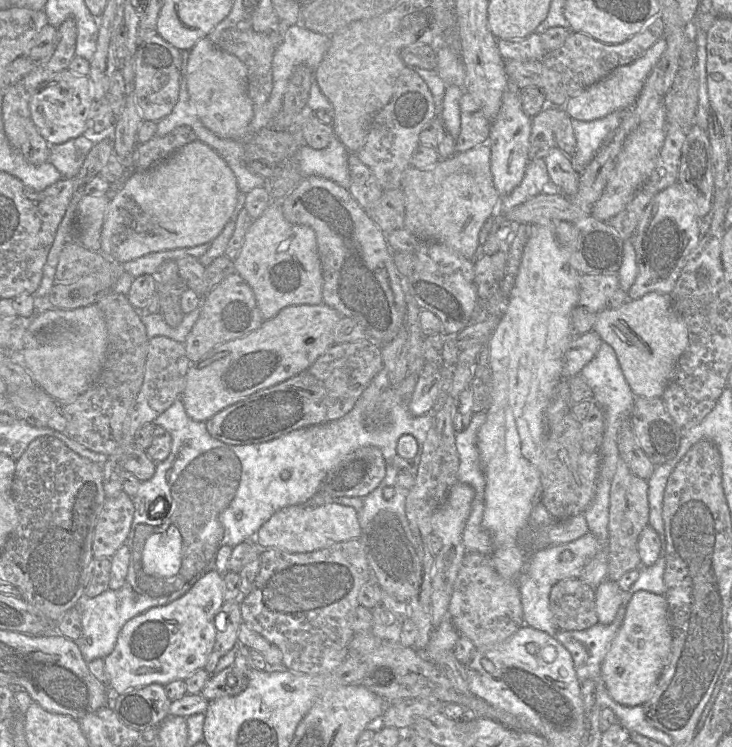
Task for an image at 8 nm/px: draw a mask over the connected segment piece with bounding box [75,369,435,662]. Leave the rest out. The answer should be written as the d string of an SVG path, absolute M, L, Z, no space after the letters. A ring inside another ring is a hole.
M382 369L363 391L353 409L341 419L301 428L267 442L245 445L227 444L212 437L206 429L205 422L191 419L186 413L182 399L175 400L153 422L154 425L159 425L169 432L170 453L164 461L156 463L153 477L141 482L136 495L132 497L135 512L126 541L131 558L125 582L121 588L108 589L93 598L82 596L75 606L80 613L82 623L82 635L76 642L85 661L104 659L113 651L118 635L128 620L150 608L163 606L178 599L192 587L196 580L215 569L215 556L221 546L234 547L255 539L259 528L275 512L288 506L307 504L311 497L318 493L328 472L344 456L360 447L373 446L380 449L386 463L385 477L365 498L340 497L334 498L333 501L353 507L359 513L361 528L366 527L383 510L395 512L419 555L422 555L425 546L430 551L418 532L413 533L410 529L405 512L406 498L410 489L399 485L397 480L401 470L409 471L416 479L423 444L435 416L433 409L421 416L410 413L408 405L416 380L416 375L408 374L398 386L393 386L386 370ZM372 404L376 405L380 413L380 422L376 426L368 425L365 421L365 411ZM408 434L414 436L418 444L417 454L411 459L405 459L398 453L399 440ZM161 503L165 503L165 507L162 504L160 512L152 518L154 506L159 507Z

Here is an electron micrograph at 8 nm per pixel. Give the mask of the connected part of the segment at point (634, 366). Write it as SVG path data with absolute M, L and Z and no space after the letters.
M657 292L626 301L615 309L603 309L597 315L594 330L614 349L635 397L660 398L688 344L686 323L674 308L671 296Z

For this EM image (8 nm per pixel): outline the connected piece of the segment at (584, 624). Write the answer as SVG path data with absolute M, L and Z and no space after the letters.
M580 578L557 582L551 589L549 602L559 631L586 630L598 623L595 589Z

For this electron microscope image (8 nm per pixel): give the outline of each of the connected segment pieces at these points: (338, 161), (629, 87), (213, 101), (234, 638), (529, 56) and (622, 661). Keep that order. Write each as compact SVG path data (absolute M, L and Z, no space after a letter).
M334 134L330 144L323 149L314 149L305 144L297 152L297 164L302 177L322 176L349 189L350 175L348 157L350 151Z
M662 37L657 40L640 58L630 64L617 67L602 80L569 98L563 109L572 119L581 121L592 121L603 118L612 112L626 110L634 103L647 76L663 55L666 48L666 39Z
M205 37L189 51L186 80L190 101L205 127L224 139L243 139L254 110L248 94L248 72L245 64Z
M224 601L221 612L215 617L216 638L213 651L219 657L224 656L236 646L242 646L238 644L238 630L242 622L239 601Z
M535 31L523 38L497 39L497 48L503 60L541 60L547 51L541 35Z
M644 590L635 592L601 665L602 678L611 697L622 705L643 705L655 690L667 663L670 647L671 631L665 597Z

